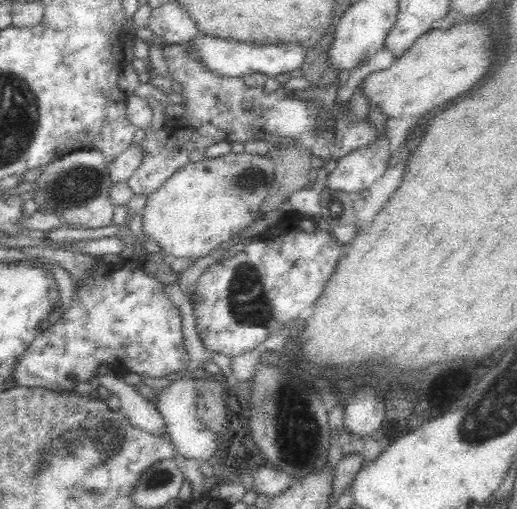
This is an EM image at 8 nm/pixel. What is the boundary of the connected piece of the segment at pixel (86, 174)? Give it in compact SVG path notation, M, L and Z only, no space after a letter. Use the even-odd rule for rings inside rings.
M74 149L59 156L44 170L36 183L39 187L32 192L39 210L55 210L68 220L89 228L112 225L115 206L108 199L111 181L105 164L105 156L98 149Z

